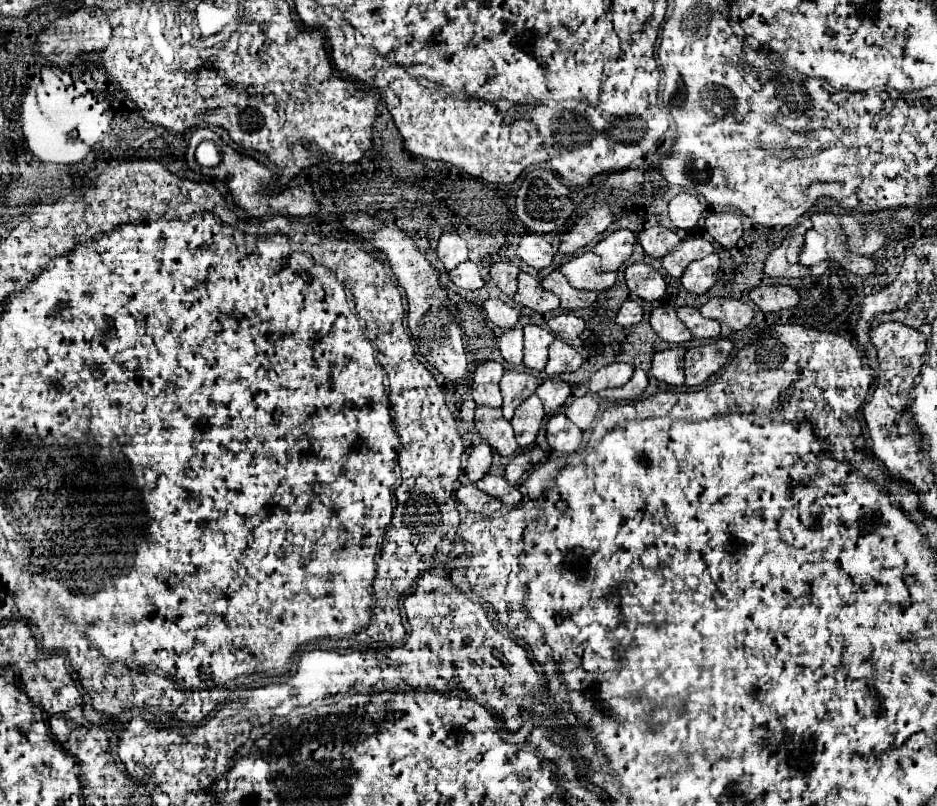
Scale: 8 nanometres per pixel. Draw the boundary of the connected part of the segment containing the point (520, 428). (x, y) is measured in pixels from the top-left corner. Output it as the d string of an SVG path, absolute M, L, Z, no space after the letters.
M531 395L529 399L525 399L517 407L511 425L515 429L515 437L517 437L519 447L529 447L535 443L535 437L539 433L543 417L545 417L545 409L543 409L543 403L537 395Z

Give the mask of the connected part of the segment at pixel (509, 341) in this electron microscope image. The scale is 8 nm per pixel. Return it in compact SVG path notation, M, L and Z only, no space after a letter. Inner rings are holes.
M509 329L499 339L501 355L511 365L523 363L523 331L521 329Z

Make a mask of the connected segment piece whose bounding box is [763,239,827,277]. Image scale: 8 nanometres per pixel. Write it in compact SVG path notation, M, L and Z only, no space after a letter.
M787 239L771 253L771 257L767 257L763 271L769 277L813 277L821 275L827 269L827 261L817 263L813 267L805 267L801 263L789 263L785 257L785 249L787 249Z

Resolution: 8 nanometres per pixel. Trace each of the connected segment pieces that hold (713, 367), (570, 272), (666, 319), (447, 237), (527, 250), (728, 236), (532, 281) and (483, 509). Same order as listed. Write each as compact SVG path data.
M717 339L709 345L691 347L685 353L685 385L695 387L705 383L727 363L731 347L729 339Z
M583 253L573 257L561 267L561 273L569 279L575 289L593 289L601 291L601 283L615 283L617 275L601 271L601 263L595 253Z
M661 305L651 311L651 327L663 341L669 343L685 343L693 339L691 331L687 331L687 327L679 321L671 305Z
M445 233L441 235L439 239L439 245L437 245L437 255L439 259L443 261L443 265L447 267L447 271L455 269L459 263L467 261L467 255L469 255L469 247L465 243L465 239L457 233Z
M525 235L517 247L517 257L535 269L549 267L553 255L553 247L543 235Z
M711 213L705 219L705 231L725 249L735 247L739 241L743 229L741 229L741 217L737 213Z
M519 273L517 279L519 279L519 289L513 295L515 303L539 313L549 313L559 309L559 299L553 293L545 291L535 277L531 277L529 273Z
M465 485L465 487L459 487L457 489L457 499L469 509L469 511L475 511L475 513L483 513L483 515L489 515L497 509L503 507L503 503L499 499L493 499L491 495L485 495L481 489L477 489L475 485Z

